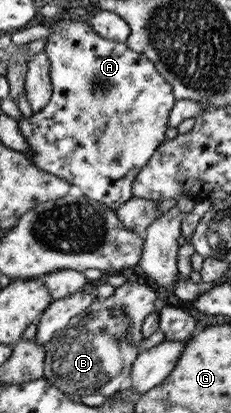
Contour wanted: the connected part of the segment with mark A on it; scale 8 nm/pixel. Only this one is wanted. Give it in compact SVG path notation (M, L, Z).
M57 20L51 23L52 34L46 40L44 53L48 55L50 60L49 78L52 86L52 94L49 103L44 106L40 112L33 113L30 117L17 121L18 128L22 132L22 136L26 144L30 147L29 159L32 160L32 150L42 150L40 152L40 168L50 174L55 174L58 178L63 178L70 184L76 186L77 193L80 193L88 198L92 198L116 210L121 204L124 204L129 198L133 197L133 184L136 175L148 164L150 157L166 140L166 130L168 130L168 119L175 103L175 96L172 90L172 85L156 71L156 68L150 60L144 55L137 54L134 50L128 48L126 42L107 40L98 36L92 31L90 24L80 22L80 20Z

